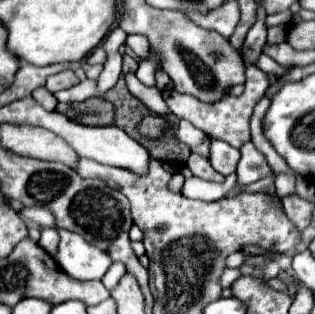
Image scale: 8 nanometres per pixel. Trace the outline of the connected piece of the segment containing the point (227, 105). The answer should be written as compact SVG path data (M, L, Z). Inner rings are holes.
M245 63L245 77L247 77L247 83L245 83L245 91L241 95L232 97L225 94L221 101L212 105L205 104L191 95L181 94L175 90L163 91L162 95L172 114L180 119L187 119L189 123L199 127L205 135L209 135L213 139L221 139L221 141L229 143L231 147L239 149L251 139L249 119L253 115L253 107L257 105L257 101L265 95L265 91L271 85L269 75L263 73L261 69L257 69L255 65L249 65L249 63Z

